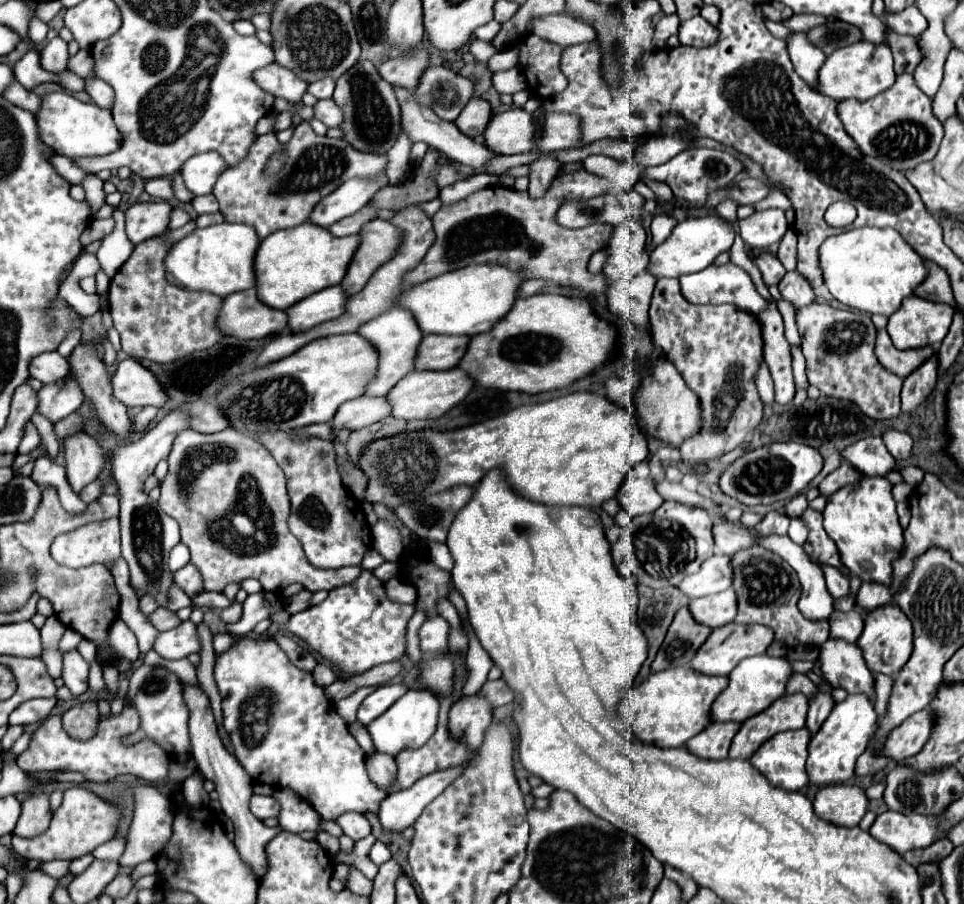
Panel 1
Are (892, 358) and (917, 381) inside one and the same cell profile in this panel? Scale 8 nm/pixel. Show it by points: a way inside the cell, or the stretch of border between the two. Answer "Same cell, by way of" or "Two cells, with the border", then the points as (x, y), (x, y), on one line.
Two cells, with the border (903, 378), (907, 377), (908, 374), (911, 374), (912, 370), (915, 370), (917, 369), (917, 367), (920, 367), (935, 351)

